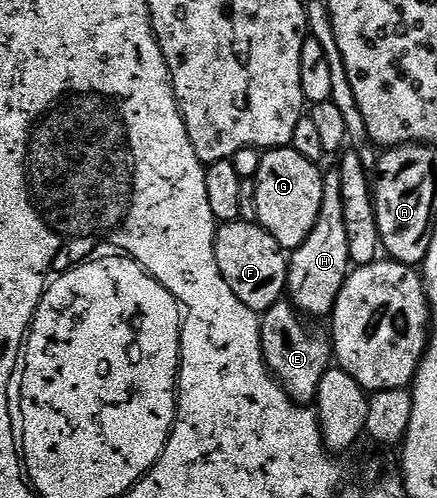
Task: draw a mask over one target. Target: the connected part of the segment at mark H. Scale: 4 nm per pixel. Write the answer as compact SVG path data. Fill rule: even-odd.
M337 169L327 170L322 176L322 200L320 217L312 233L288 255L286 268L286 295L289 302L303 316L311 320L325 320L336 305L336 297L350 276L352 264L348 253L348 228L344 225L344 197L340 185L340 173ZM326 315L326 316L325 316ZM314 318L314 319L313 319Z

